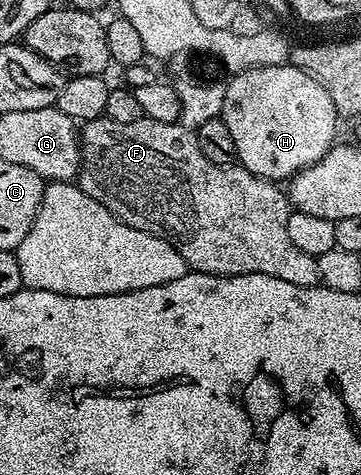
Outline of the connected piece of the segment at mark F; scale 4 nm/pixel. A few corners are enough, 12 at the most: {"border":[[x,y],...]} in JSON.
{"border":[[146,117],[82,124],[77,186],[191,271],[320,286],[284,188]]}

